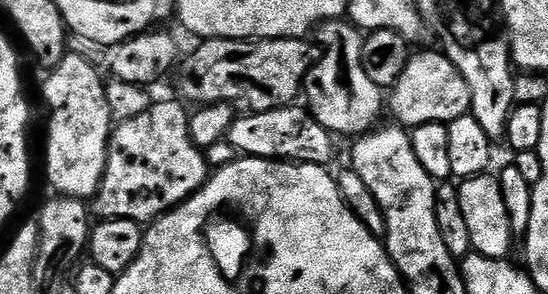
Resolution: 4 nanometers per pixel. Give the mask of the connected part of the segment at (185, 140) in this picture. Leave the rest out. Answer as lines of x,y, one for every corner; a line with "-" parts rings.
172,99
165,103
153,102
152,106
146,109
146,113
113,126
112,136
108,139
104,176
96,194
90,200
91,214
97,220
124,219
134,220
141,225
151,224
161,215
174,210
179,203
185,203
199,187
208,182
210,166
205,159
205,152
196,146
188,129
189,108
183,102

